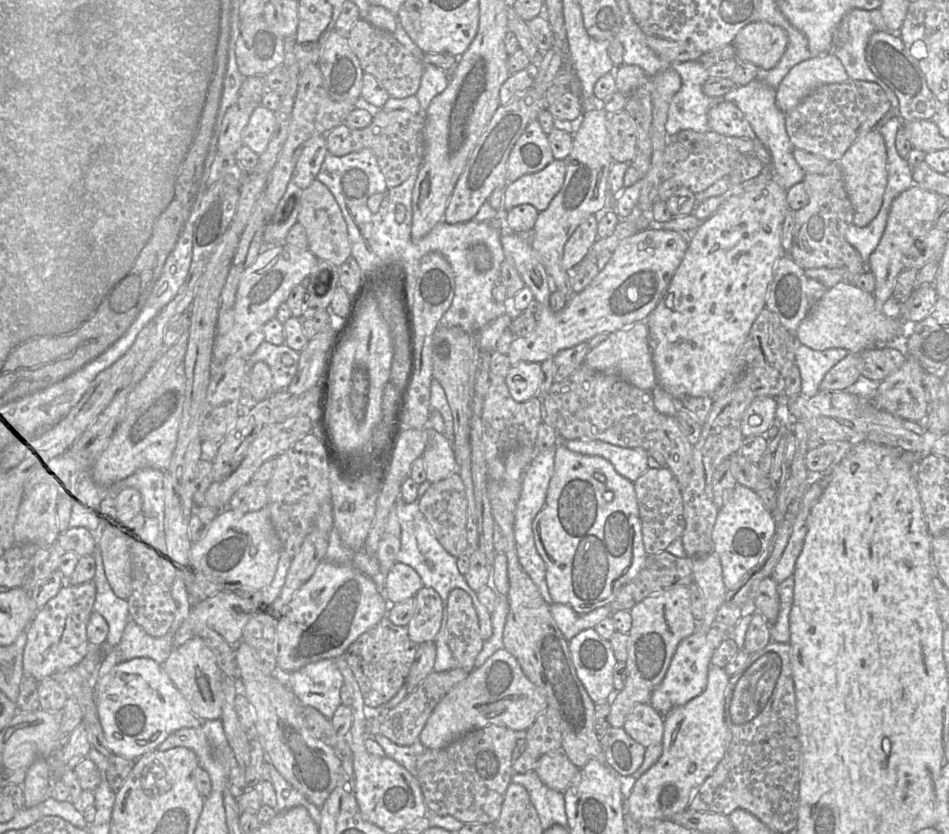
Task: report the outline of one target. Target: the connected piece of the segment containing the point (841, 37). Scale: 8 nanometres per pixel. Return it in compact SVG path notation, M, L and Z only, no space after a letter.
M852 9L842 18L840 24L836 29L831 53L841 61L850 80L873 82L878 84L884 90L891 103L892 108L878 122L877 127L881 127L890 119L898 116L898 100L895 93L871 71L866 62L865 49L868 39L874 32L877 31L886 31L885 21L879 9Z

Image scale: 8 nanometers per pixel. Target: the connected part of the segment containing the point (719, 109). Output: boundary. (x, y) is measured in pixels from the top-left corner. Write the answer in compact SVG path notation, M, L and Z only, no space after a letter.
M723 101L708 112L710 131L725 137L756 139L756 135L741 110L733 103Z

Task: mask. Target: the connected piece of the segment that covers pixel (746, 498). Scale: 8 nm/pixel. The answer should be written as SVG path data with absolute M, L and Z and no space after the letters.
M739 483L734 487L727 502L719 509L712 531L714 552L718 554L725 587L731 591L767 552L776 534L777 522L765 508L758 494Z

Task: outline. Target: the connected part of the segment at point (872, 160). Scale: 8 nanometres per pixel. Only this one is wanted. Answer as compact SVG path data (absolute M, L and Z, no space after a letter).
M876 130L861 134L838 162L844 187L853 205L853 223L867 226L879 213L887 184L887 150L882 135Z

